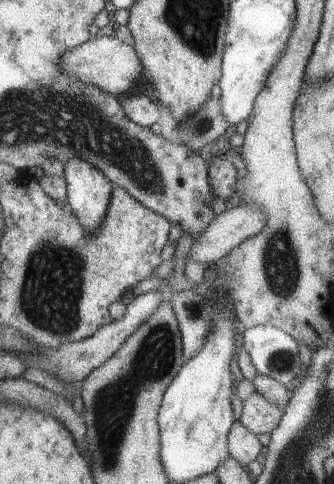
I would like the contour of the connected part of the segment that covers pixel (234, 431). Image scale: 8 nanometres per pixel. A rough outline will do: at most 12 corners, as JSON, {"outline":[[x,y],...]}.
{"outline":[[237,419],[228,430],[228,456],[242,466],[259,459],[257,436]]}

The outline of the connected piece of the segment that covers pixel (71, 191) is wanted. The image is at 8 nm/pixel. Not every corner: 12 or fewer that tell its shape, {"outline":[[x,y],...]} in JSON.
{"outline":[[68,158],[66,202],[86,232],[104,215],[113,185],[82,158]]}

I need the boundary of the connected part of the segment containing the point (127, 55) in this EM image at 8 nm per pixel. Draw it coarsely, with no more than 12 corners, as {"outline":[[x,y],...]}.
{"outline":[[95,35],[61,54],[79,82],[118,96],[146,75],[131,45]]}

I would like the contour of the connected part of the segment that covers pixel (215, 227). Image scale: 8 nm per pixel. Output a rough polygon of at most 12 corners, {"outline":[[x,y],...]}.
{"outline":[[240,203],[213,217],[193,240],[185,263],[215,263],[244,238],[266,216]]}

